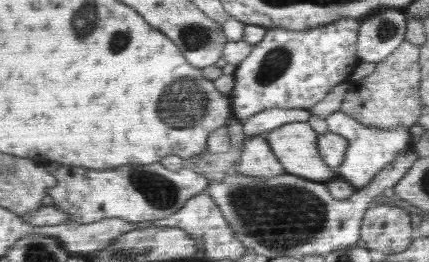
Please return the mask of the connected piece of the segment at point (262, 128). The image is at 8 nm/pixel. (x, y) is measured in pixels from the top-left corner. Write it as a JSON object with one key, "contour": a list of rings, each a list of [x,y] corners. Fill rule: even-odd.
{"contour":[[[275,107],[272,109],[265,109],[249,117],[247,120],[242,121],[242,125],[246,137],[250,138],[254,135],[265,134],[286,123],[307,122],[309,117],[310,111]]]}

